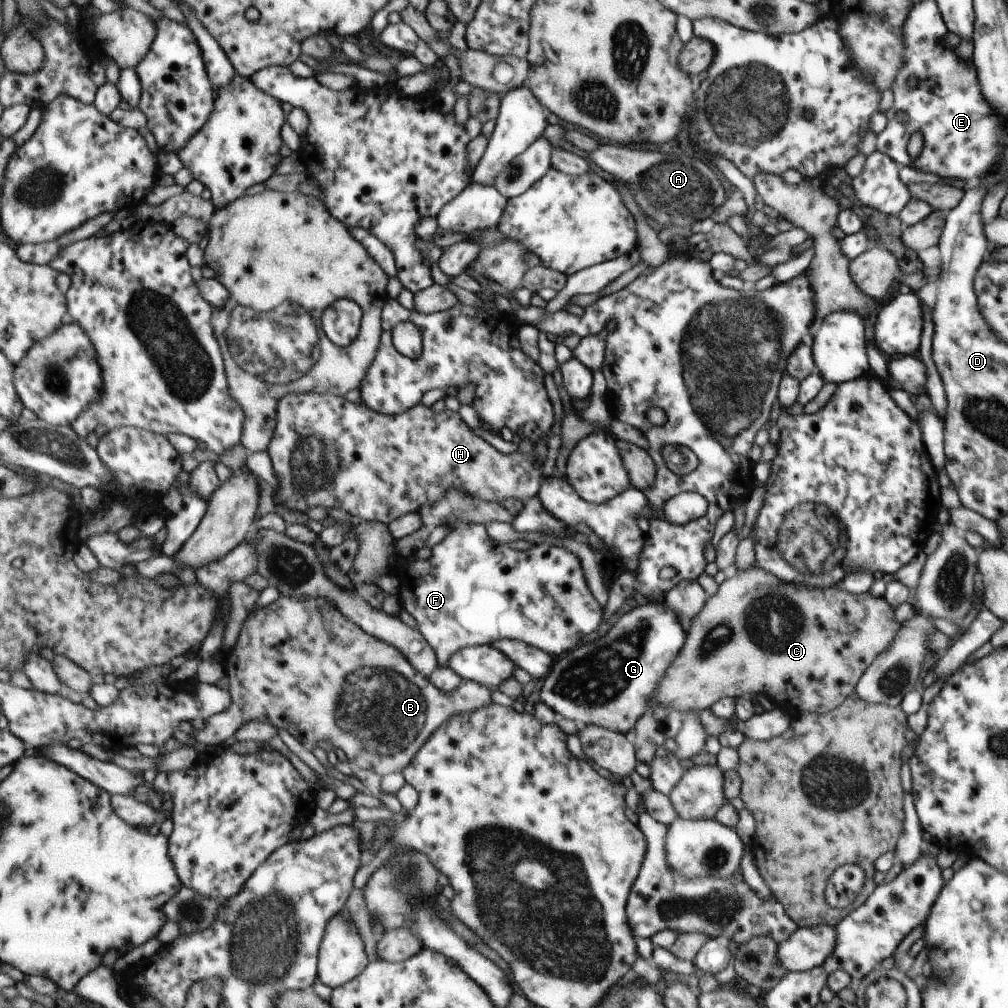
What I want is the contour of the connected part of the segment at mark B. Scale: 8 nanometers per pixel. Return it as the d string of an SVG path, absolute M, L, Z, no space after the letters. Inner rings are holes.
M286 597L279 598L269 606L259 609L255 614L246 620L241 636L232 651L226 652L227 656L236 656L235 663L228 670L227 676L230 677L230 693L232 694L232 705L229 710L216 714L205 721L202 729L193 729L189 734L194 742L201 747L221 745L227 738L233 738L237 730L245 724L245 721L254 720L273 724L277 728L286 729L301 744L310 745L316 742L331 742L337 748L337 752L343 750L347 756L348 762L354 768L363 768L374 772L377 776L389 775L392 773L401 773L402 770L411 762L414 754L419 747L427 740L427 737L451 716L459 713L468 713L476 708L488 705L491 701L489 698L489 689L475 681L465 681L456 688L455 691L443 692L435 685L431 684L428 677L424 677L417 672L399 650L390 644L385 644L377 637L371 636L360 627L355 626L351 620L341 614L341 611L324 598L315 597Z

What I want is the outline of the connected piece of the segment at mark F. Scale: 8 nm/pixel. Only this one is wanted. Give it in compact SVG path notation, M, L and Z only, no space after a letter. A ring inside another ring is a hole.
M458 523L430 551L427 561L406 569L408 585L399 588L397 597L401 608L415 619L439 667L447 667L450 657L462 648L493 644L497 639L524 642L556 659L599 626L601 606L585 584L577 556L573 558L564 548L537 544L524 551L512 550L507 543L493 542L481 523Z

